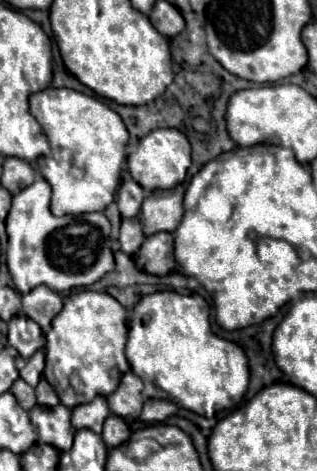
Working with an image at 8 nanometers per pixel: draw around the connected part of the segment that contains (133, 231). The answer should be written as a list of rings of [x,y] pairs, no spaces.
[[[133,218],[133,220],[123,220],[121,224],[121,232],[119,232],[119,242],[121,242],[121,250],[129,256],[135,256],[141,248],[145,240],[145,234],[143,234],[143,228],[141,228],[141,222],[139,218]]]

